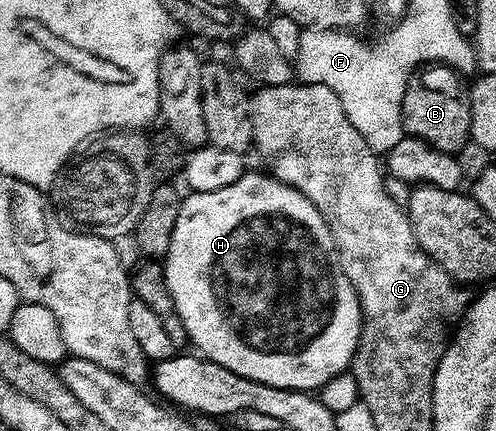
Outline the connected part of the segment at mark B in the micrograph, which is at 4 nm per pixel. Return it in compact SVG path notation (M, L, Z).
M429 67L410 77L409 85L403 95L403 103L399 106L399 119L405 124L406 134L425 142L430 148L444 155L459 152L465 144L468 146L471 141L469 135L469 95L466 86L461 86L461 81L462 78L448 67Z

